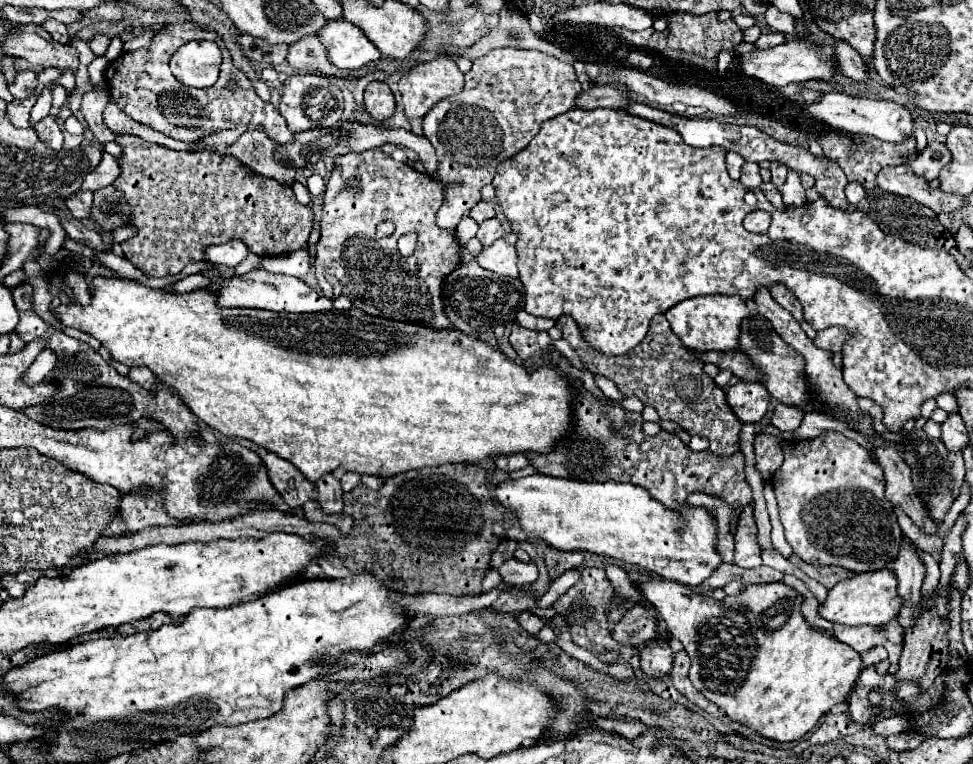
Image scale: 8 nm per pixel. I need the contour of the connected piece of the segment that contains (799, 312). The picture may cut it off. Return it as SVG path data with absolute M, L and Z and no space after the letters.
M775 285L775 289L771 291L773 299L783 307L787 309L797 321L803 321L803 309L799 305L799 301L795 299L795 295L789 291L789 289L783 289L783 285Z

